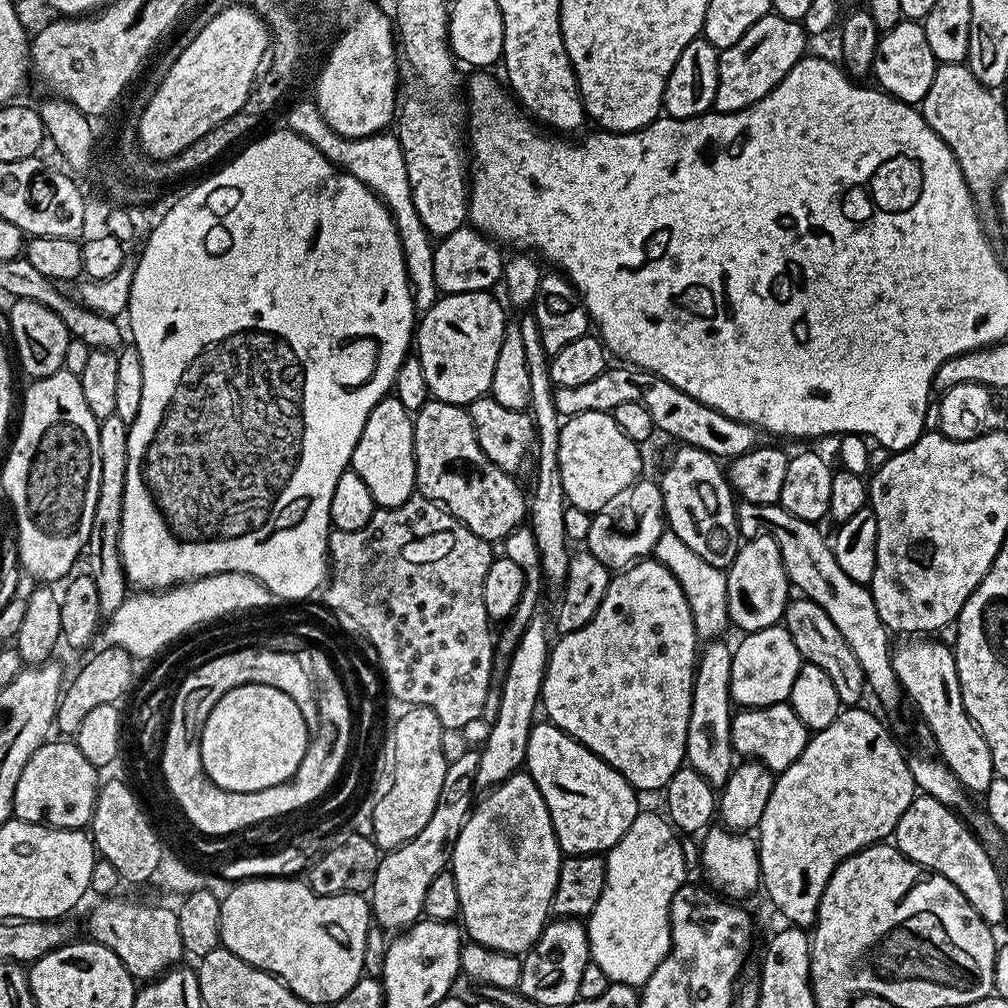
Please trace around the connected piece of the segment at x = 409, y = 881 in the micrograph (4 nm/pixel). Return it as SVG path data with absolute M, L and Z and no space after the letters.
M476 750L464 752L461 756L453 755L448 761L446 778L442 778L442 791L438 794L434 814L430 814L430 822L426 822L426 826L422 826L422 831L414 834L410 842L381 855L380 865L370 889L370 916L375 927L377 924L390 932L389 934L399 934L421 919L426 902L426 889L430 882L434 882L434 878L438 878L440 872L449 867L458 834L462 834L462 826L466 826L469 816L472 815L472 792L477 791L479 757L479 751Z

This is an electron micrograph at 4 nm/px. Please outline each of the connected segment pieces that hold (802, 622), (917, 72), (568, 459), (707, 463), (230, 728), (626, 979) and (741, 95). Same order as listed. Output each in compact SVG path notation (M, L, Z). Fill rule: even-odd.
M792 598L784 607L783 627L788 629L794 646L798 650L801 661L818 666L826 670L830 682L834 682L834 690L838 690L841 705L856 706L866 696L866 681L862 666L858 666L858 658L854 658L854 650L846 646L846 638L838 634L838 626L830 622L830 614L818 606L818 602L807 598Z
M903 19L898 26L881 35L874 54L871 75L876 76L875 83L888 95L903 104L916 106L926 98L930 82L934 82L937 67L938 61L930 51L930 42L926 42L923 23Z
M587 412L569 416L560 425L558 466L567 503L595 514L622 490L635 484L640 472L641 445L636 444L614 422L611 412Z
M680 446L677 449L669 458L664 473L658 476L667 527L703 561L710 566L727 570L734 562L742 543L736 517L737 497L717 457L697 448Z
M243 684L218 698L199 739L202 766L217 786L231 792L253 792L278 786L296 773L310 743L310 726L302 718L302 710L298 710L294 698L282 694L282 690L265 684Z
M642 810L630 822L630 830L606 853L606 882L598 898L598 906L586 918L588 951L591 963L598 965L602 974L613 984L643 986L668 957L672 948L670 902L686 882L684 876L684 848L677 829L663 815Z
M769 14L754 22L754 26L750 26L750 30L746 30L746 34L734 42L734 46L720 52L715 111L737 112L770 94L770 90L774 90L774 86L786 78L788 71L804 59L804 47L808 43L810 37L801 21Z

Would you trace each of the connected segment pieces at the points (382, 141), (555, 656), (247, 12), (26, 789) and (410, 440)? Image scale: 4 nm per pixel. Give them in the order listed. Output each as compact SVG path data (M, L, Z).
M311 99L296 104L288 112L287 127L306 138L326 158L338 168L358 178L372 192L375 192L392 214L392 221L400 231L400 245L404 251L404 261L408 271L408 283L412 285L412 299L417 309L426 310L438 299L438 291L434 280L434 262L432 261L434 240L422 226L422 218L418 218L418 210L414 210L414 198L410 198L410 182L406 174L406 162L400 149L399 139L395 135L377 134L362 138L346 138L340 136L324 121L320 109Z
M645 558L631 564L629 568L617 571L609 579L606 598L602 598L602 606L598 606L598 614L582 626L582 630L565 632L559 637L560 641L551 645L548 654L548 669L544 672L544 684L540 688L540 699L542 701L542 712L544 712L551 723L557 724L560 729L573 736L582 746L586 746L598 758L602 758L626 782L630 782L632 787L644 792L656 792L667 789L672 775L685 763L685 752L687 750L687 726L690 721L692 681L695 678L698 659L698 637L695 630L694 618L691 614L690 602L687 601L686 594L683 593L682 586L670 572L666 565L662 565L655 558Z
M231 7L218 13L198 34L198 38L194 39L194 42L186 47L178 60L170 66L165 80L158 86L158 92L154 94L154 98L142 114L136 135L143 155L151 157L154 161L168 160L171 156L177 156L182 150L186 150L186 146L190 146L190 142L198 142L202 134L214 130L214 126L218 126L235 112L241 111L253 85L257 83L258 73L269 52L268 27L251 8Z
M68 738L49 739L40 745L30 762L22 766L22 778L14 786L12 815L31 824L45 824L48 828L74 828L84 830L92 823L96 794L102 783L101 773L88 761Z
M395 394L386 395L378 406L374 406L374 410L370 410L370 418L366 418L366 426L354 446L351 471L356 472L362 482L366 482L379 507L402 506L402 502L406 502L417 491L413 419L413 413L402 406Z

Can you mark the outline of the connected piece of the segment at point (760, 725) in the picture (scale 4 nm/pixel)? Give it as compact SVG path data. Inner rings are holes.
M787 702L765 708L746 708L737 711L732 718L732 749L735 755L765 764L774 774L785 772L800 757L809 739L810 729Z

